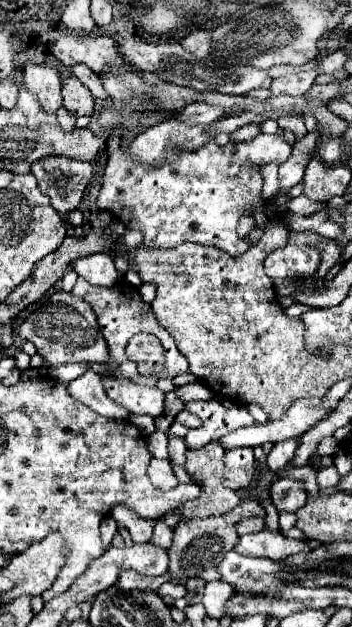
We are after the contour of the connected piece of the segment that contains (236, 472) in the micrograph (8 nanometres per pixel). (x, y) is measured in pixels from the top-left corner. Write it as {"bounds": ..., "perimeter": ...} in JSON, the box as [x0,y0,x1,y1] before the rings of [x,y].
{"bounds":[224,448,254,490],"perimeter":[[[236,448],[228,450],[224,456],[224,486],[232,490],[240,490],[250,484],[254,476],[254,454],[252,448]]]}

